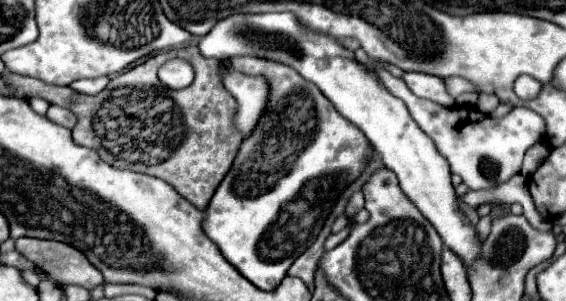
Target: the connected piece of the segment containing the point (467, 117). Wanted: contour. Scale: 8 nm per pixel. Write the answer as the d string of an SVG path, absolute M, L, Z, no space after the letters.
M358 48L354 54L360 64L378 72L378 78L382 80L382 84L386 86L386 90L390 94L394 94L406 102L412 118L434 140L440 154L446 156L450 170L454 174L458 174L470 190L492 188L492 186L508 180L510 176L518 174L524 152L544 136L544 120L540 118L540 114L532 112L530 108L514 108L512 112L508 112L506 116L500 116L500 118L484 114L474 106L444 108L432 100L420 100L418 96L414 96L412 90L406 88L402 78L392 76L384 68L376 68L376 62L372 58L368 58L368 54L362 48Z

